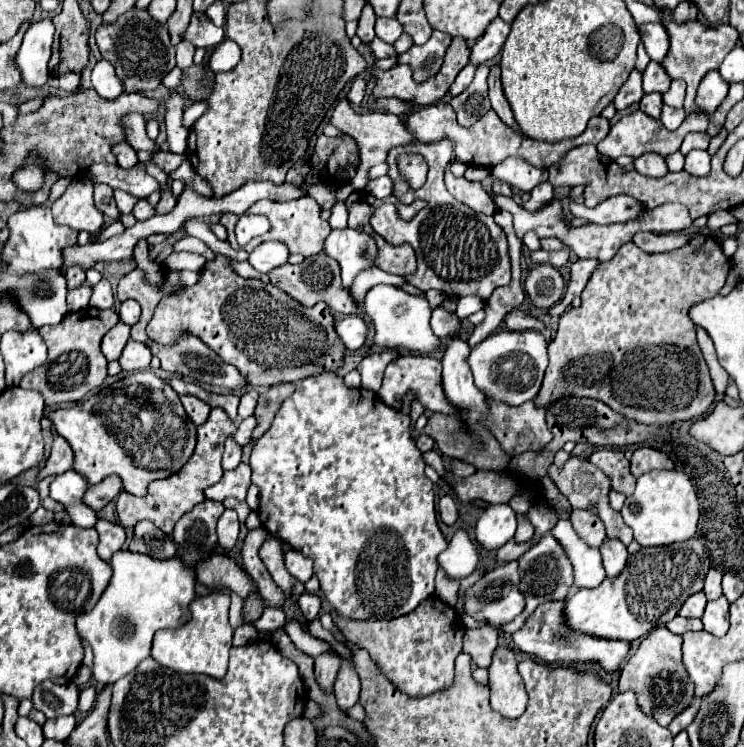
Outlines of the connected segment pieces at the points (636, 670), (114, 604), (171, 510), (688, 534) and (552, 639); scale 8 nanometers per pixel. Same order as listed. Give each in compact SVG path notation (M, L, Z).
M668 628L652 630L638 650L630 656L620 672L620 692L632 690L636 702L646 716L652 716L660 726L668 726L682 710L686 710L694 700L694 684L682 664L682 636L668 632Z
M120 550L110 560L112 580L96 606L90 612L80 612L76 618L78 634L88 640L94 650L94 678L110 686L144 658L150 656L154 632L162 628L178 628L188 622L188 604L194 598L192 572L180 560L152 560L136 552Z
M212 408L208 420L196 428L196 448L190 460L180 468L180 472L164 478L164 480L154 480L148 484L148 494L142 498L136 498L128 492L122 492L116 500L116 514L122 526L134 528L140 520L150 520L156 528L160 528L164 534L172 534L174 524L190 512L196 504L204 500L204 490L212 484L216 484L222 478L222 450L224 442L228 436L236 432L234 422L228 418L226 412L220 412L220 408Z
M650 470L636 482L636 490L626 498L622 508L626 526L632 528L634 540L640 546L664 546L672 542L684 542L696 534L700 506L696 490L690 478L678 470Z
M552 600L552 602L540 604L532 612L532 616L526 620L526 624L518 632L512 634L516 648L522 652L528 652L528 654L534 654L542 662L548 662L548 664L552 664L552 662L596 662L608 674L618 670L630 652L630 642L608 640L608 638L572 630L564 618L564 602L566 600Z

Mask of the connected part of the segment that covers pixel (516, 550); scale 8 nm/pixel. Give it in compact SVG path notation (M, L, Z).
M510 540L510 542L506 542L506 544L496 552L496 562L500 562L500 564L512 562L512 560L516 560L516 556L520 556L520 552L526 552L532 544L534 544L534 542L530 542L530 544L514 544L514 542Z

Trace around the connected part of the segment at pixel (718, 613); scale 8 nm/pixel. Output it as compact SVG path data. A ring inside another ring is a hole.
M720 596L714 602L706 604L704 616L702 616L702 624L704 630L714 634L714 636L724 636L728 632L728 600L726 596Z

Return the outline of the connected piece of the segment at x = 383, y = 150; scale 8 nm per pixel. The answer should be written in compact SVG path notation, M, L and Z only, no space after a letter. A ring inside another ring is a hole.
M340 100L334 108L334 114L330 118L330 122L340 128L342 132L346 132L350 138L354 138L358 142L358 148L360 148L360 154L362 154L362 164L360 168L356 170L356 176L350 180L354 190L364 190L366 184L368 184L368 178L366 178L366 172L370 166L374 164L380 164L386 160L386 154L390 148L394 146L404 146L404 144L412 144L416 138L404 128L402 120L394 114L388 114L388 112L364 112L364 114L356 114L352 110L352 106L348 104L348 100Z

